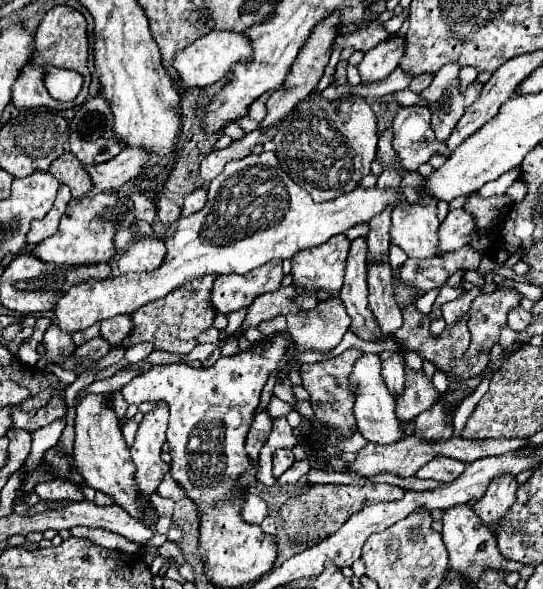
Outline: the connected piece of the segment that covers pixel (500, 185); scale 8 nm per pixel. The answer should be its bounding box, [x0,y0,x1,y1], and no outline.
[479,169,521,197]

